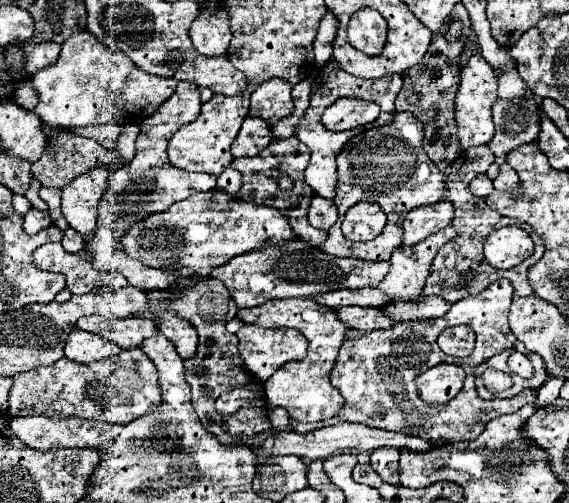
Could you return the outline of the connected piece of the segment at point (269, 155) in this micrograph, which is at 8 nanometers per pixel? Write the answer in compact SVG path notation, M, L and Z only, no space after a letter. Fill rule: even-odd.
M287 137L287 139L277 139L273 141L267 149L263 149L263 153L259 153L257 157L243 157L243 159L233 159L231 167L237 169L243 175L243 185L239 189L239 199L245 199L249 203L257 203L257 205L269 205L279 209L291 223L293 231L307 243L311 245L319 245L323 243L323 239L327 239L327 231L323 229L315 229L313 225L309 225L307 221L307 211L313 199L313 189L305 183L305 169L309 165L309 151L307 147L295 139L295 137ZM287 175L293 181L293 189L281 189L277 185L277 181Z

